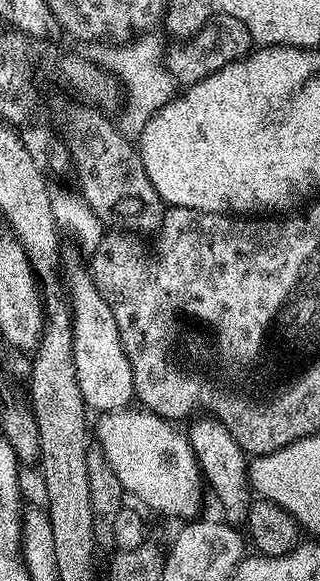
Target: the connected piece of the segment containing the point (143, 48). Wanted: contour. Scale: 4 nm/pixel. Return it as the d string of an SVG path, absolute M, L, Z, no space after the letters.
M149 31L140 34L131 43L104 43L97 49L100 50L94 54L96 64L110 70L120 80L124 90L125 98L118 113L120 129L130 139L139 138L140 132L144 130L146 123L150 123L152 116L166 107L166 103L170 103L178 93L178 83L164 65L165 34Z

